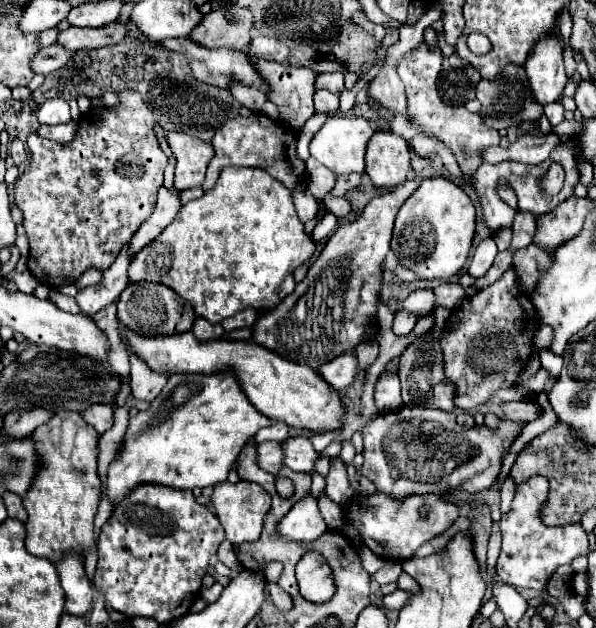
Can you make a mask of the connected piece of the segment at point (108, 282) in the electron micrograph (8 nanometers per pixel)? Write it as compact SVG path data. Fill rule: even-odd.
M127 241L121 247L121 251L117 253L115 263L109 269L105 269L103 281L99 285L93 285L93 287L79 291L77 303L81 307L81 313L93 315L99 309L117 301L121 291L129 285L129 281L127 281L127 267L129 267L129 261L131 261L129 257L131 257L131 249L129 249L129 241Z

